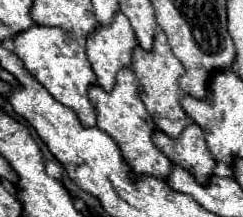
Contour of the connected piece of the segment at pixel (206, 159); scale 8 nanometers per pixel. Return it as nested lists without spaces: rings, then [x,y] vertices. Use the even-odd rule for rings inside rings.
[[[187,125],[179,137],[169,137],[163,131],[155,129],[153,143],[167,155],[171,163],[183,165],[199,183],[207,183],[209,175],[213,173],[215,159],[207,149],[199,125]]]

